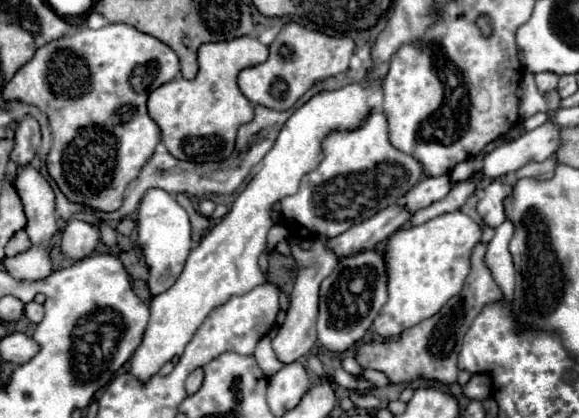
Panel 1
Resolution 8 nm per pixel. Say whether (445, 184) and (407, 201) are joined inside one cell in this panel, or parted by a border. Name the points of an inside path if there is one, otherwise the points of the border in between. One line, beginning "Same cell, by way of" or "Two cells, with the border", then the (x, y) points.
Same cell, by way of (424, 185)

